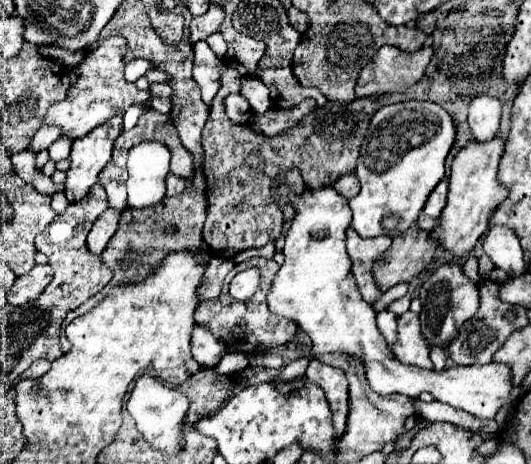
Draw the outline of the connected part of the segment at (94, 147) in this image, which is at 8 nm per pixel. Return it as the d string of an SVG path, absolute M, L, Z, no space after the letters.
M115 115L105 125L93 129L85 137L77 139L71 147L71 169L67 171L67 199L77 203L95 185L99 171L111 161L111 149L115 139L123 131L123 115Z

